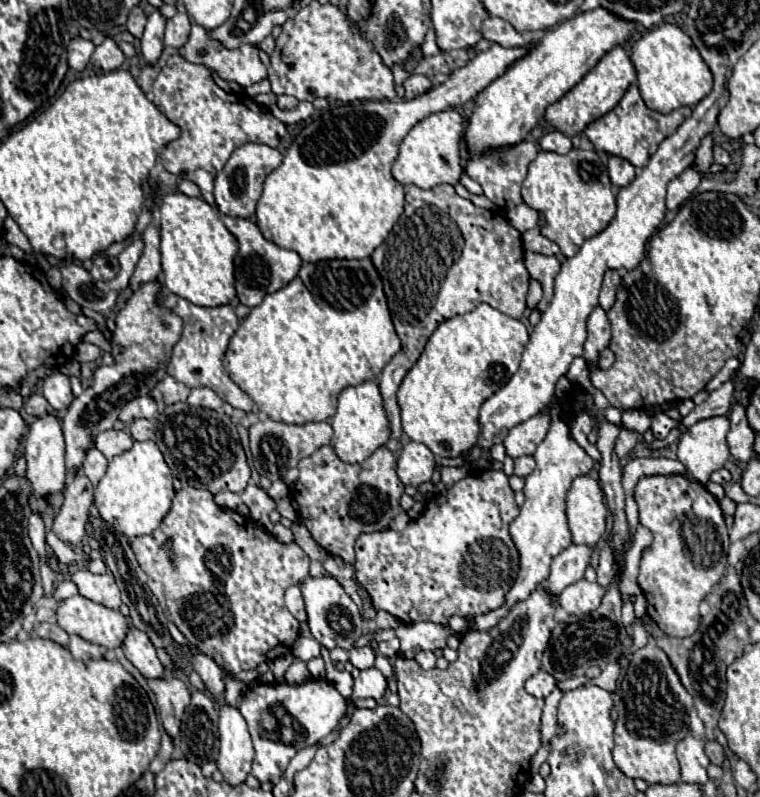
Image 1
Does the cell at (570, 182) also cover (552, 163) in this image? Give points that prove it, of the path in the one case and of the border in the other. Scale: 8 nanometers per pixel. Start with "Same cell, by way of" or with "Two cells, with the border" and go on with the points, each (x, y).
Same cell, by way of (556, 180)

